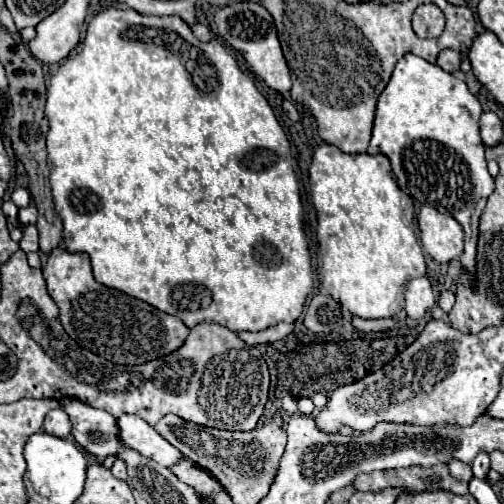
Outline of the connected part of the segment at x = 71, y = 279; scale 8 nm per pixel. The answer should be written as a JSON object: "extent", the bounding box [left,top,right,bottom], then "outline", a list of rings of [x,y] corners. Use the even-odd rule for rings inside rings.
{"extent":[43,249,189,365],"outline":[[[53,249],[43,267],[43,277],[51,299],[59,305],[59,319],[67,335],[83,349],[89,349],[111,363],[141,365],[155,357],[165,357],[179,349],[189,333],[179,317],[167,315],[149,303],[97,283],[87,253]]]}

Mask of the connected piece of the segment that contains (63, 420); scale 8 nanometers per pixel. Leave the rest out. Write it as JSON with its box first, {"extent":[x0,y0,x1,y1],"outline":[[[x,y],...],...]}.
{"extent":[43,409,71,437],"outline":[[[63,409],[49,411],[45,417],[45,423],[43,423],[43,431],[51,433],[55,437],[67,437],[71,433],[71,421],[69,421],[67,413]]]}

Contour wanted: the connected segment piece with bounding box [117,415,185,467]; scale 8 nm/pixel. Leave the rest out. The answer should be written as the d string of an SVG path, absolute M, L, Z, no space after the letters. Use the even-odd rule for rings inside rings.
M123 415L119 421L119 437L125 447L139 451L141 455L157 461L159 465L171 467L183 461L183 453L165 441L151 425L135 415Z

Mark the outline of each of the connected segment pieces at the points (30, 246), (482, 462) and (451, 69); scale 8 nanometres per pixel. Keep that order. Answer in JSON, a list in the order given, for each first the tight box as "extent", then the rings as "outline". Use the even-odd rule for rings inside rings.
[{"extent":[19,225,39,253],"outline":[[[29,225],[23,229],[23,239],[19,243],[19,247],[29,253],[29,251],[39,251],[39,235],[37,235],[37,227]]]},{"extent":[473,451,489,479],"outline":[[[481,451],[473,461],[473,473],[483,479],[487,475],[487,471],[489,471],[489,455]]]},{"extent":[437,49,459,73],"outline":[[[445,49],[437,57],[437,65],[447,73],[455,73],[459,69],[459,53],[453,49]]]}]

